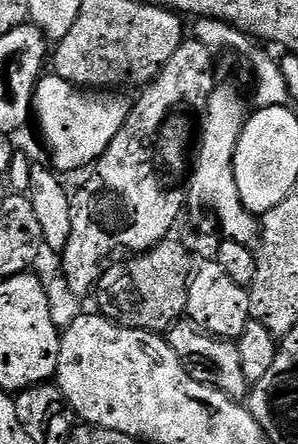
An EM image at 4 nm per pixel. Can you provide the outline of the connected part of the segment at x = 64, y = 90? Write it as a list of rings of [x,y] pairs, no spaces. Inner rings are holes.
[[[55,75],[41,76],[36,84],[34,121],[40,124],[40,133],[52,152],[51,164],[61,174],[84,169],[88,164],[89,168],[99,161],[110,143],[114,143],[114,135],[122,131],[130,108],[130,101],[118,94],[116,91],[89,91]]]

